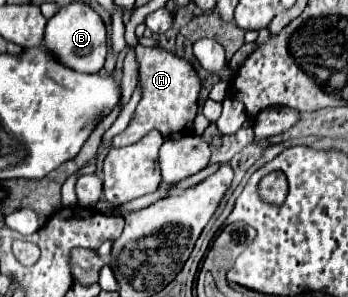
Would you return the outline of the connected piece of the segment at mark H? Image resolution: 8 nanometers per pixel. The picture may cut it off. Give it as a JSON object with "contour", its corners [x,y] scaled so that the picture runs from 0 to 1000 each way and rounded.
{"contour":[[[411,152],[388,158],[388,192],[399,212],[405,340],[365,434],[325,461],[325,495],[359,495],[394,481],[417,448],[440,434],[463,441],[474,468],[555,448],[555,401],[566,387],[566,327],[572,327],[578,273],[560,232],[549,226],[549,212],[463,158],[411,158]]]}

